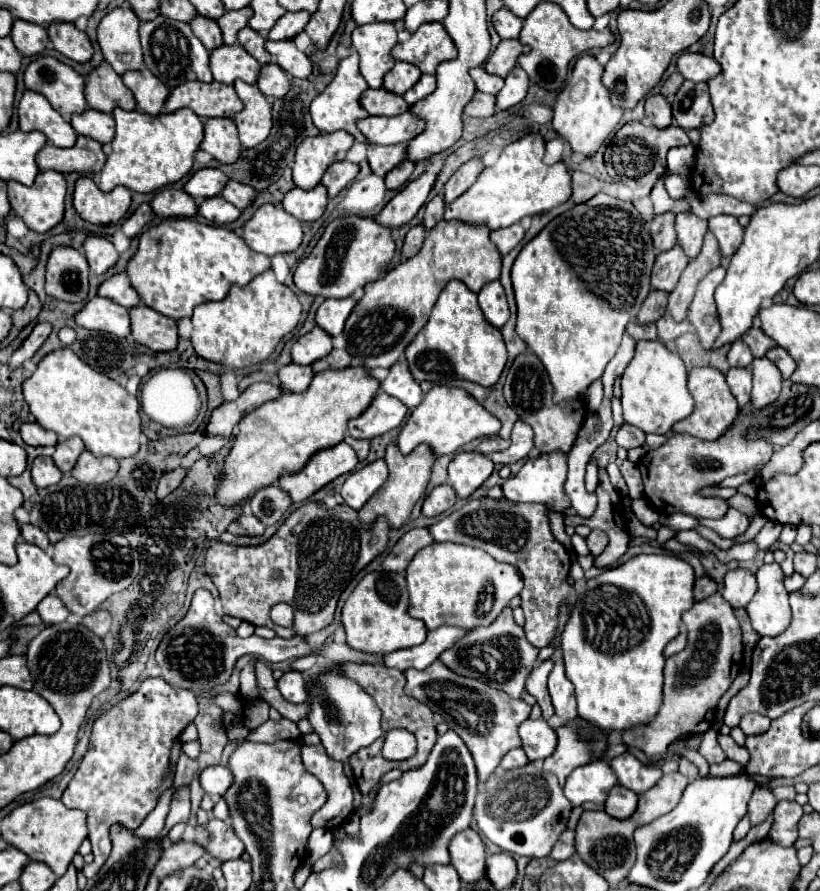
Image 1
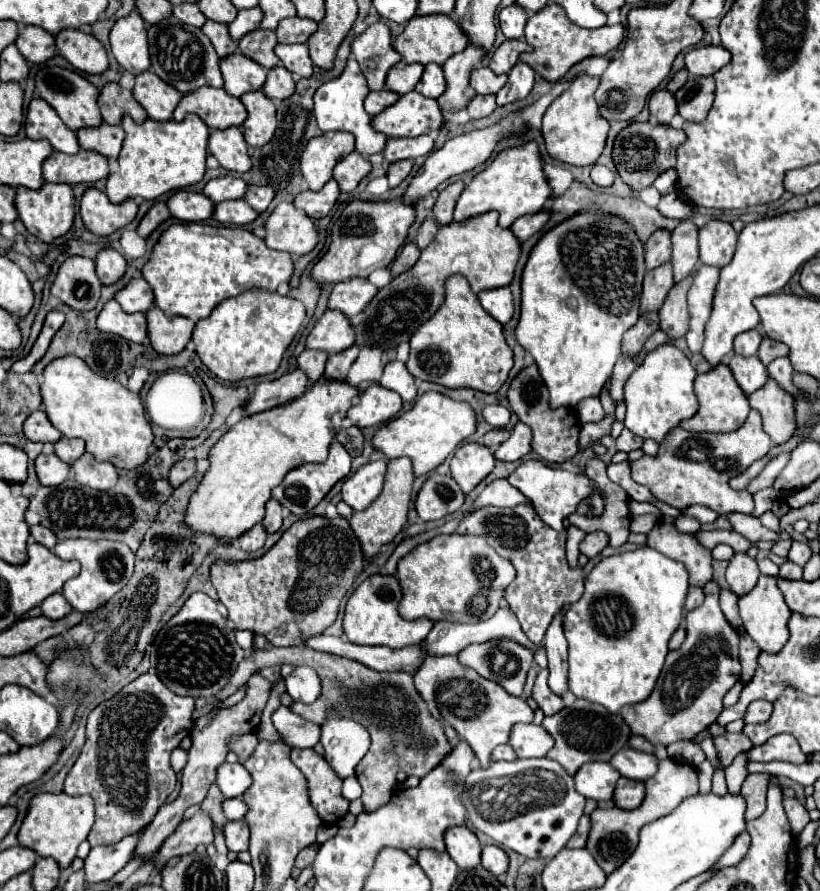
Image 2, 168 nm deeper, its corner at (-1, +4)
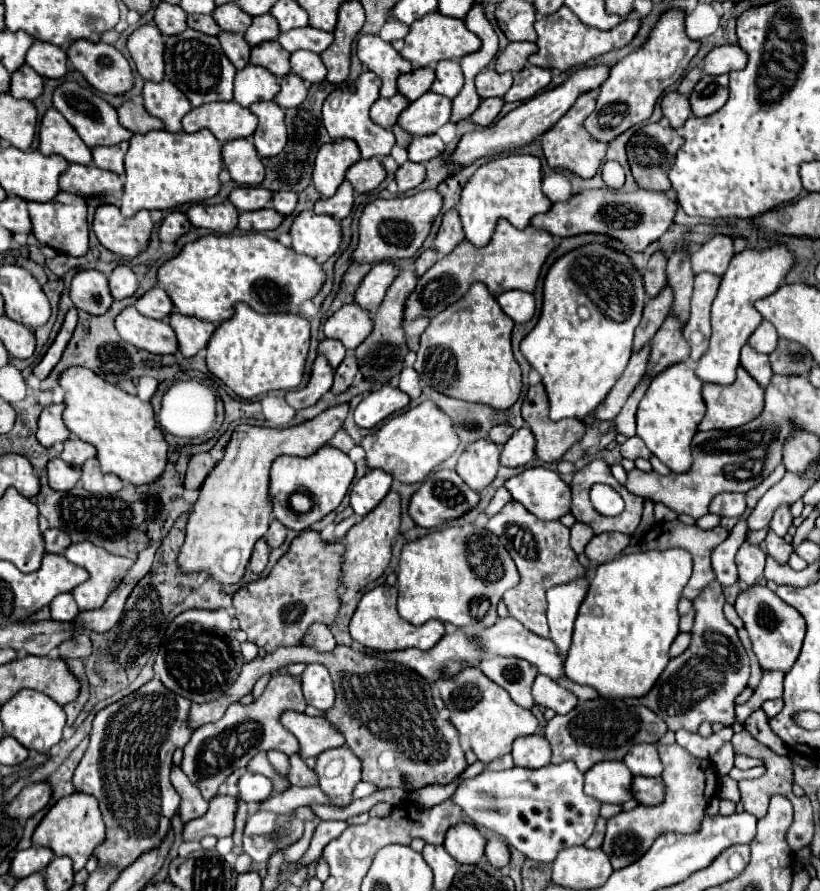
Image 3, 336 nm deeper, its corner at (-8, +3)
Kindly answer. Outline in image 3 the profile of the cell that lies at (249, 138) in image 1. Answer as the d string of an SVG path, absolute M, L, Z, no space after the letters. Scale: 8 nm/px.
M256 102L250 106L250 112L258 116L258 128L252 136L258 154L262 158L280 154L286 146L284 110L276 102Z

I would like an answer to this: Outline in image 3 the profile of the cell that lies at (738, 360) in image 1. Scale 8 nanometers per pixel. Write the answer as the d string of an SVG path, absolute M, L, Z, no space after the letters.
M764 320L764 322L756 328L756 332L750 336L748 344L750 344L756 352L770 354L770 352L776 348L776 344L778 344L778 332L776 332L776 328L774 328L770 322Z

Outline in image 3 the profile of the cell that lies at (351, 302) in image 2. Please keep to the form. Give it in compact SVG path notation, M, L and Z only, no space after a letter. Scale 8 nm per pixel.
M392 262L374 264L370 274L364 276L364 280L360 282L356 296L354 296L354 302L374 314L378 310L380 302L384 300L388 286L394 282L396 276L398 276L398 268Z

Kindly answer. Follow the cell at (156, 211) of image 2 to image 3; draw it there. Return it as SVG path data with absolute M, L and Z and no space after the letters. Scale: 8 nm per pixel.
M172 212L164 218L158 234L162 242L176 242L182 234L188 234L192 228L192 224L188 222L188 218L182 212Z

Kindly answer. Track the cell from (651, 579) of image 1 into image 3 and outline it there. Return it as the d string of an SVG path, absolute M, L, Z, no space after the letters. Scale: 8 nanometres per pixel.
M682 548L622 554L598 566L578 610L566 656L566 676L592 686L604 698L640 698L648 694L668 664L668 650L678 636L678 600L692 574L692 556Z

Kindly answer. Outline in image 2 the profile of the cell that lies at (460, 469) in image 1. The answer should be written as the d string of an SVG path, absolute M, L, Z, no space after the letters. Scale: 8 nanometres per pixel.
M463 443L451 459L451 475L467 495L473 491L495 467L495 457L489 447L479 443Z

